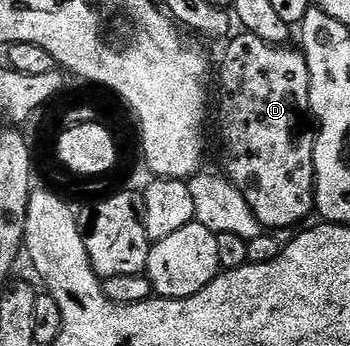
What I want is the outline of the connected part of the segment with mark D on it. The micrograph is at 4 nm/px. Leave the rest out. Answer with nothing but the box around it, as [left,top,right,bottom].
[219,32,317,232]

